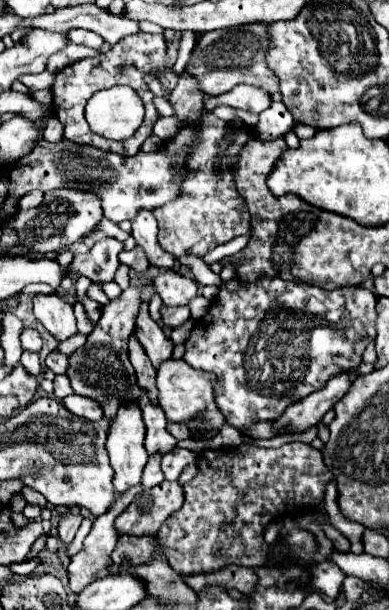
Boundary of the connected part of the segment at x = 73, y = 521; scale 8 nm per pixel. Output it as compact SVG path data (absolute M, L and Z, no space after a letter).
M68 505L58 507L58 513L60 513L60 521L58 521L58 537L60 537L60 541L68 547L68 545L72 543L72 539L74 539L76 531L78 531L78 527L82 525L84 517L82 517L80 513L72 515Z

